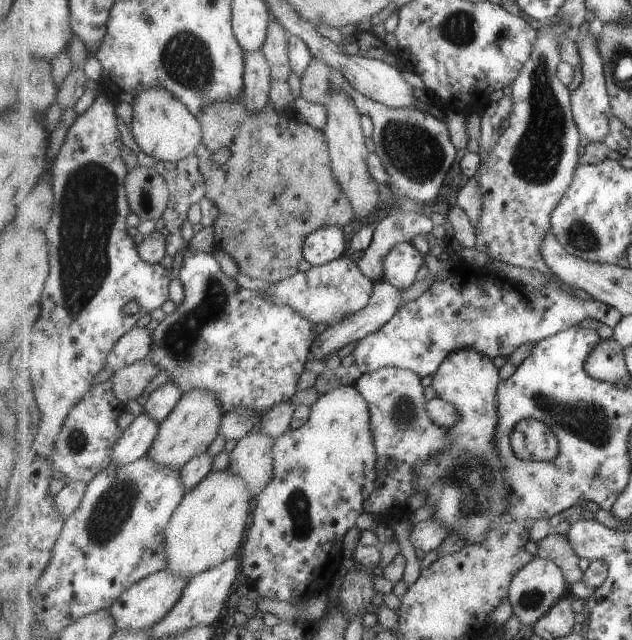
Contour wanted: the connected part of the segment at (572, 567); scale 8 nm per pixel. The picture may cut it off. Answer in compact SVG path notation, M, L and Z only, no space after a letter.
M550 532L537 543L537 555L540 558L554 561L562 568L564 576L570 584L582 582L583 571L579 567L581 559L566 535Z

